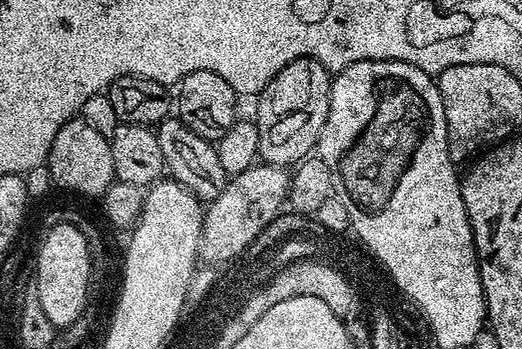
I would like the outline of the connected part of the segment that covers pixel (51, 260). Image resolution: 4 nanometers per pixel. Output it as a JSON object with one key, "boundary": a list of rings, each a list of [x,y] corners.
{"boundary":[[[55,226],[43,233],[44,241],[36,252],[36,280],[34,286],[38,290],[38,299],[42,302],[42,310],[46,318],[57,330],[67,328],[77,318],[80,304],[84,304],[84,284],[88,284],[88,252],[82,246],[81,231],[72,232],[70,226]]]}

